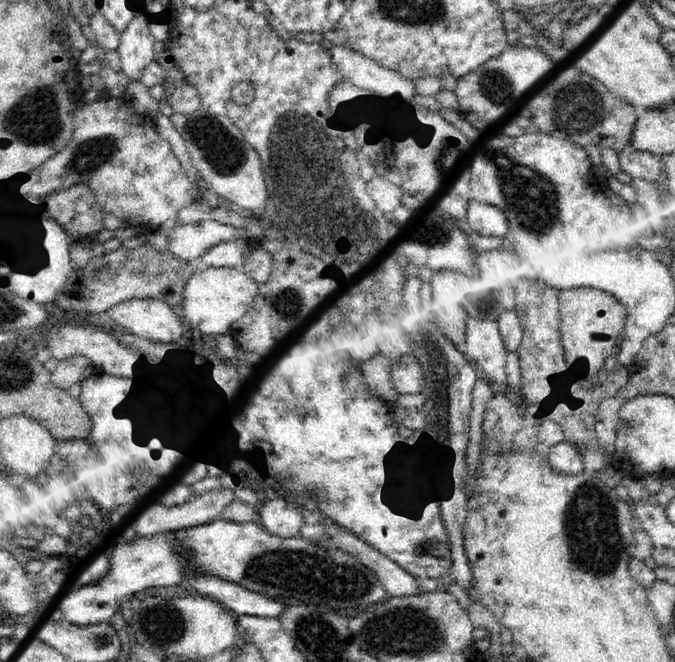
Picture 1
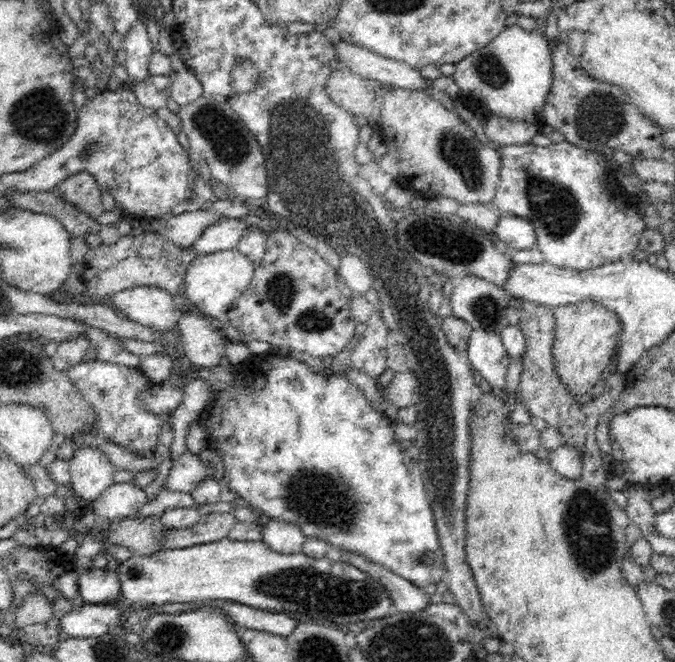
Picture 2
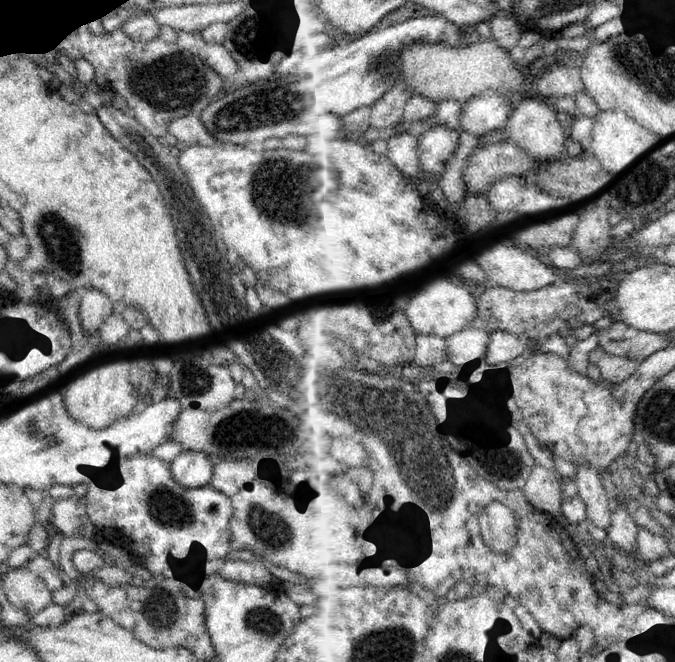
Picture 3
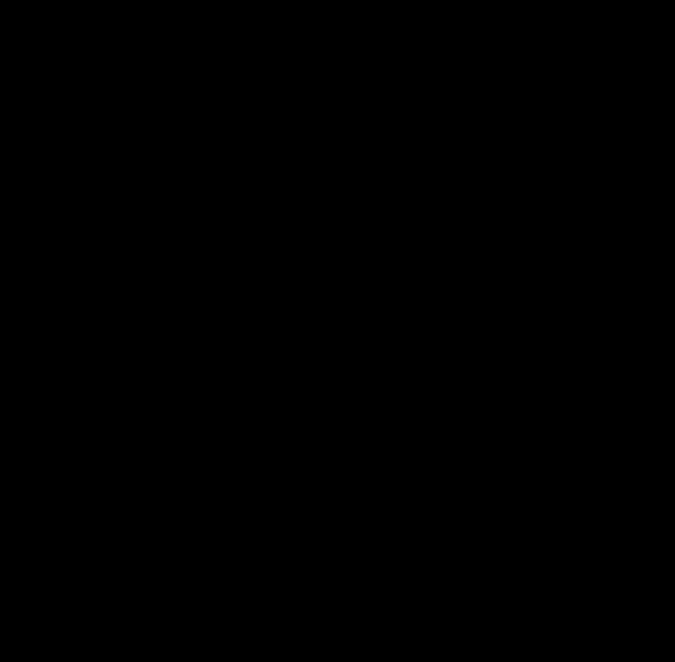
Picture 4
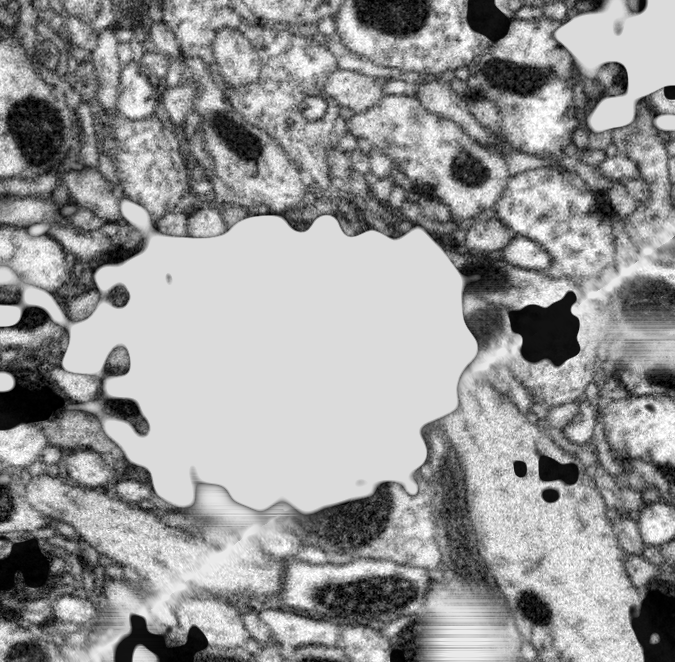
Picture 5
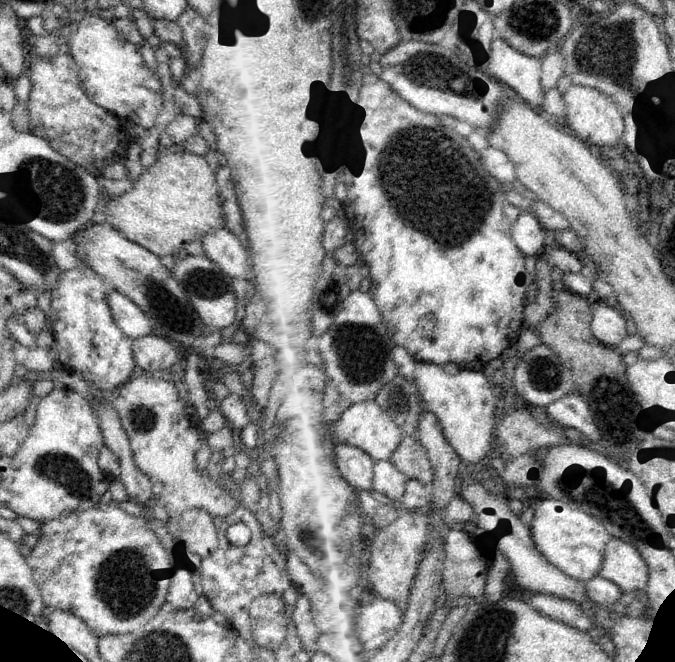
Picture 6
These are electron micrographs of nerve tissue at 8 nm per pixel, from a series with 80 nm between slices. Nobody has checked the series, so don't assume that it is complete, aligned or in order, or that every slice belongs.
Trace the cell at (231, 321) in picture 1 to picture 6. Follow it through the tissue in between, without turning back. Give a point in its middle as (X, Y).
(366, 425)

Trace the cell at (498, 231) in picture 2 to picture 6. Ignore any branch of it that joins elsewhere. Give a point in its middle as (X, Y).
(132, 320)

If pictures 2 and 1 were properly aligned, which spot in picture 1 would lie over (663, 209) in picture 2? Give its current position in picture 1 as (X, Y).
(645, 205)

